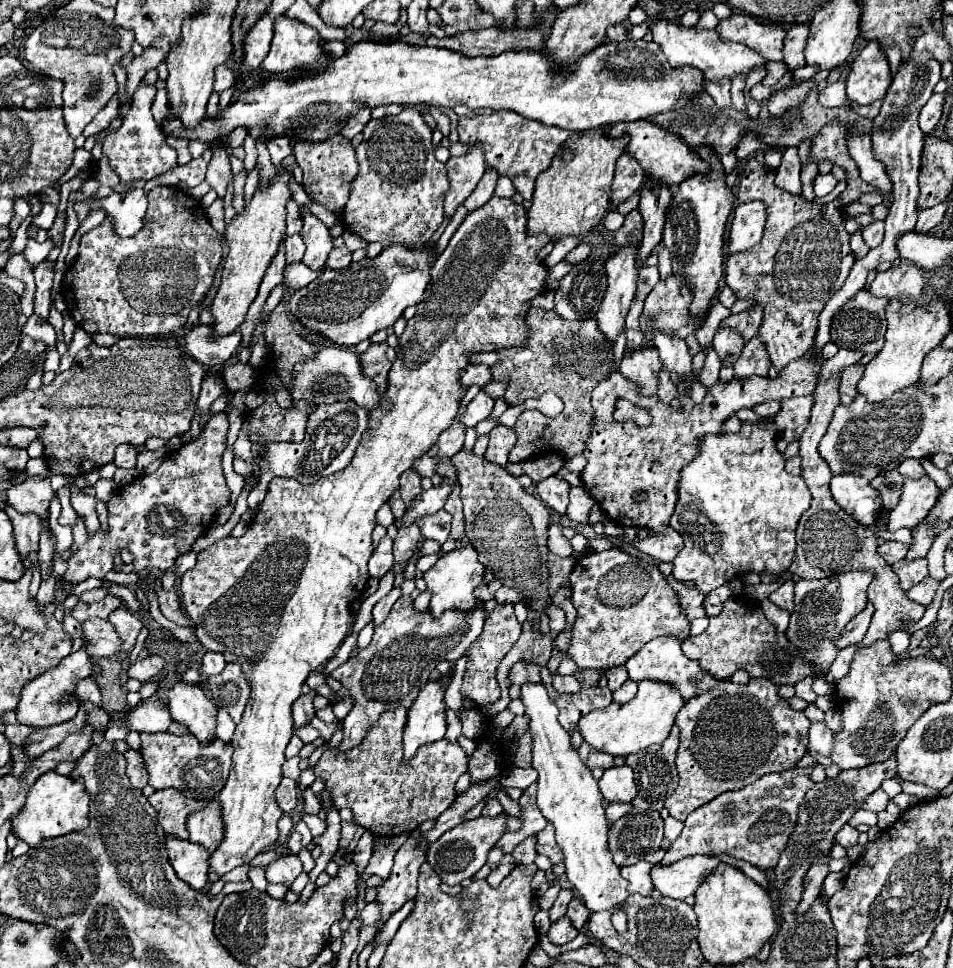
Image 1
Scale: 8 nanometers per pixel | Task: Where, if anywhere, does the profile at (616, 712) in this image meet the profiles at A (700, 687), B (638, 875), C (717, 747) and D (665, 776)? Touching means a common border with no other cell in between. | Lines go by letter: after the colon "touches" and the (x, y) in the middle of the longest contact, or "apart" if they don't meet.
A: touches (665, 684)
B: apart
C: touches (677, 712)
D: touches (654, 744)

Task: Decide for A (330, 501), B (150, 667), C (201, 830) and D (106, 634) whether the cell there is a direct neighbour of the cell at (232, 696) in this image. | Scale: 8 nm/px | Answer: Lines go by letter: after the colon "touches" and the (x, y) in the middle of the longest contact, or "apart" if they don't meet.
A: touches (247, 684)
B: apart
C: apart
D: apart

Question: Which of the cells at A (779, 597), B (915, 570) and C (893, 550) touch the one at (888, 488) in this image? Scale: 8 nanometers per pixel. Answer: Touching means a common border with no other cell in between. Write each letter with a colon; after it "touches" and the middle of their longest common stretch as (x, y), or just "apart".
A: apart
B: apart
C: apart

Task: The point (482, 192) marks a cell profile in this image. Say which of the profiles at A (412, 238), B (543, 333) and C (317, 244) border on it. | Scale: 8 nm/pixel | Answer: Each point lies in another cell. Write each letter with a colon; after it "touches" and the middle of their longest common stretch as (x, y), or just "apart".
A: apart
B: apart
C: apart

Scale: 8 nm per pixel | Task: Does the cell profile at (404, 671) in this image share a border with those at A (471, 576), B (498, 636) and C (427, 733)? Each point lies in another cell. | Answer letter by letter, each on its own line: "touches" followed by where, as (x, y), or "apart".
A: touches (453, 611)
B: touches (480, 634)
C: touches (418, 694)

